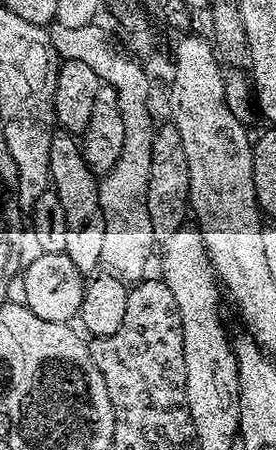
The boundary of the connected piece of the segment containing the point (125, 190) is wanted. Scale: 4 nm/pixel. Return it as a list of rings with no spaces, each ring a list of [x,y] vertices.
[[[55,21],[49,27],[50,39],[54,45],[54,50],[59,56],[65,55],[72,60],[80,60],[96,72],[96,76],[105,85],[116,88],[118,99],[120,100],[120,112],[124,116],[124,148],[122,155],[118,157],[113,168],[105,171],[101,175],[98,183],[98,199],[100,208],[104,216],[104,248],[102,249],[101,265],[109,273],[115,274],[127,284],[143,281],[147,277],[146,265],[150,262],[150,253],[155,253],[156,235],[152,228],[152,220],[148,216],[148,176],[150,175],[150,152],[152,150],[152,140],[156,129],[156,121],[150,115],[150,106],[146,101],[150,98],[150,78],[146,75],[144,67],[133,62],[130,58],[125,58],[110,43],[110,34],[104,27],[98,26],[97,21],[84,24],[80,28],[64,28],[64,24]]]

